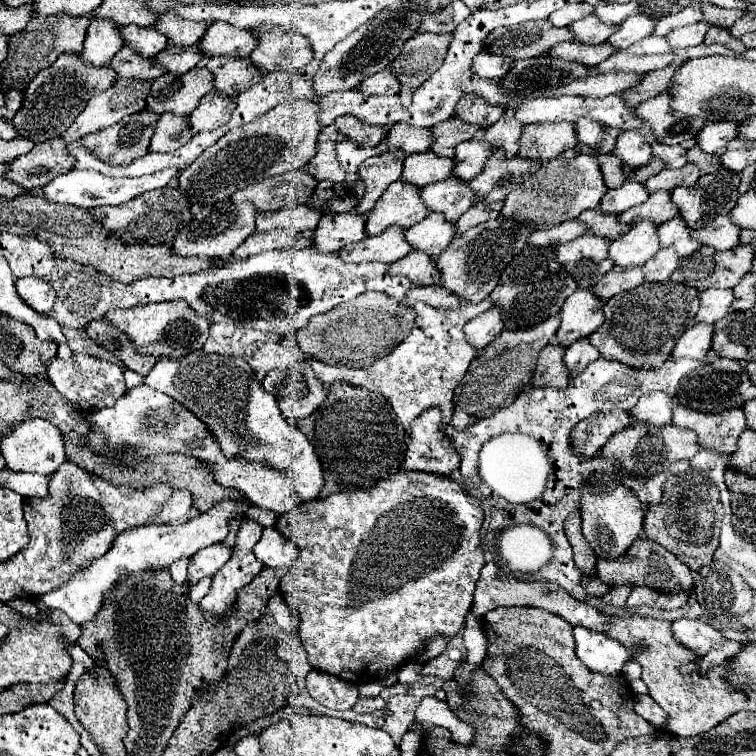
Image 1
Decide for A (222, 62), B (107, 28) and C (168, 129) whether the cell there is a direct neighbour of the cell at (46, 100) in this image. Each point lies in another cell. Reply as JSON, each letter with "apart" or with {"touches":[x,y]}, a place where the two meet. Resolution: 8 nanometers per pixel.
{"A":"apart","B":{"touches":[88,62]},"C":"apart"}

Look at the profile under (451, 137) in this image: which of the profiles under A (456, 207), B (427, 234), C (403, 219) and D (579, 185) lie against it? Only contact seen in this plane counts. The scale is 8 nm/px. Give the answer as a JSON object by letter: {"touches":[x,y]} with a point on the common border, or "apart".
{"A":"apart","B":"apart","C":"apart","D":"apart"}

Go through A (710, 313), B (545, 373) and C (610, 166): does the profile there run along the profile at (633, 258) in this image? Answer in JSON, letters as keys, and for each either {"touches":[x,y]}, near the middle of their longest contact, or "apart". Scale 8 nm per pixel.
{"A":"apart","B":"apart","C":"apart"}

